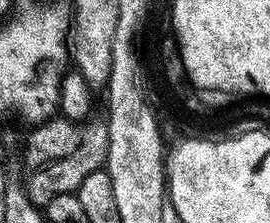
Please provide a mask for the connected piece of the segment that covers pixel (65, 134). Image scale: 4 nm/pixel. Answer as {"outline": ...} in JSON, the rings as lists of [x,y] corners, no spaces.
{"outline":[[[50,118],[38,124],[25,140],[25,182],[23,189],[31,202],[44,206],[55,194],[76,192],[87,174],[100,172],[109,159],[109,130],[104,123],[74,122]]]}

